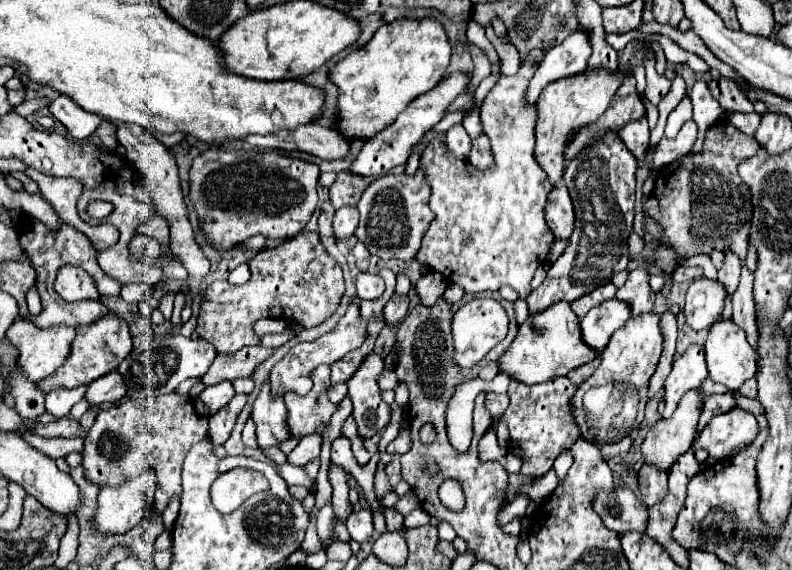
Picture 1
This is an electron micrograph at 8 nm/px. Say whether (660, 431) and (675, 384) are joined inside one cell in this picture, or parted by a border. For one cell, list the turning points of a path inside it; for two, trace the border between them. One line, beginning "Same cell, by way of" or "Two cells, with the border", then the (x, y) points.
Two cells, with the border (662, 418), (671, 417), (672, 413), (674, 413), (674, 411), (678, 408), (678, 403), (680, 402), (680, 399), (688, 391), (699, 388)

